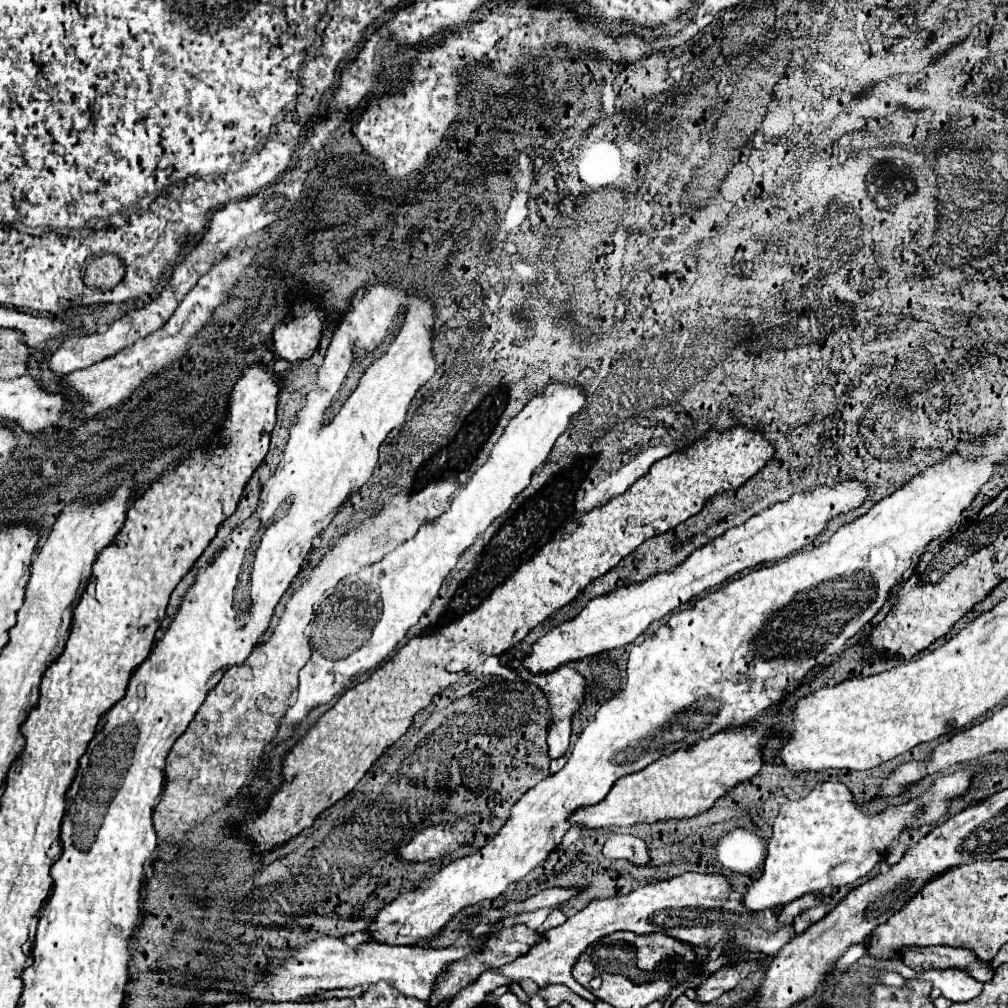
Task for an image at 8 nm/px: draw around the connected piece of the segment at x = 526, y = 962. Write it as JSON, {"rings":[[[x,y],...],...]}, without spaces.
{"rings":[[[683,873],[679,877],[667,881],[655,881],[645,887],[631,891],[629,895],[613,897],[613,899],[597,899],[591,901],[585,909],[571,915],[563,925],[553,927],[545,933],[545,941],[535,945],[525,957],[511,961],[509,965],[501,965],[491,969],[499,975],[509,977],[511,981],[533,979],[539,987],[547,987],[553,983],[567,985],[577,995],[587,1001],[597,1001],[597,997],[573,981],[571,967],[579,959],[581,951],[595,943],[597,939],[613,933],[613,931],[633,931],[633,933],[665,933],[679,941],[691,945],[703,945],[715,949],[719,943],[725,947],[729,943],[743,945],[753,951],[765,953],[769,957],[777,957],[783,945],[787,945],[793,935],[793,923],[781,923],[779,909],[763,909],[749,911],[743,901],[731,899],[731,879],[727,875],[703,875],[703,873]]]}

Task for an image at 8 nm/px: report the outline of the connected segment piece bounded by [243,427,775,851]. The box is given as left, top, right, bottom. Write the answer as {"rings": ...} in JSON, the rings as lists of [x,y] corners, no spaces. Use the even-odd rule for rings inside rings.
{"rings":[[[733,427],[723,433],[713,429],[691,449],[671,453],[653,463],[649,473],[623,495],[613,497],[607,505],[585,513],[557,531],[537,555],[525,561],[477,609],[431,635],[411,639],[367,681],[343,693],[285,757],[283,787],[269,799],[269,807],[263,815],[243,825],[247,835],[255,839],[259,851],[287,843],[297,833],[311,827],[319,813],[345,797],[379,755],[409,731],[413,717],[431,705],[435,695],[469,673],[447,671],[451,661],[463,661],[469,669],[475,669],[489,655],[503,655],[513,649],[533,627],[545,621],[553,611],[571,603],[579,591],[613,569],[645,539],[661,535],[699,513],[711,495],[743,485],[773,457],[773,451],[775,449],[759,433],[747,431],[745,427]]]}

